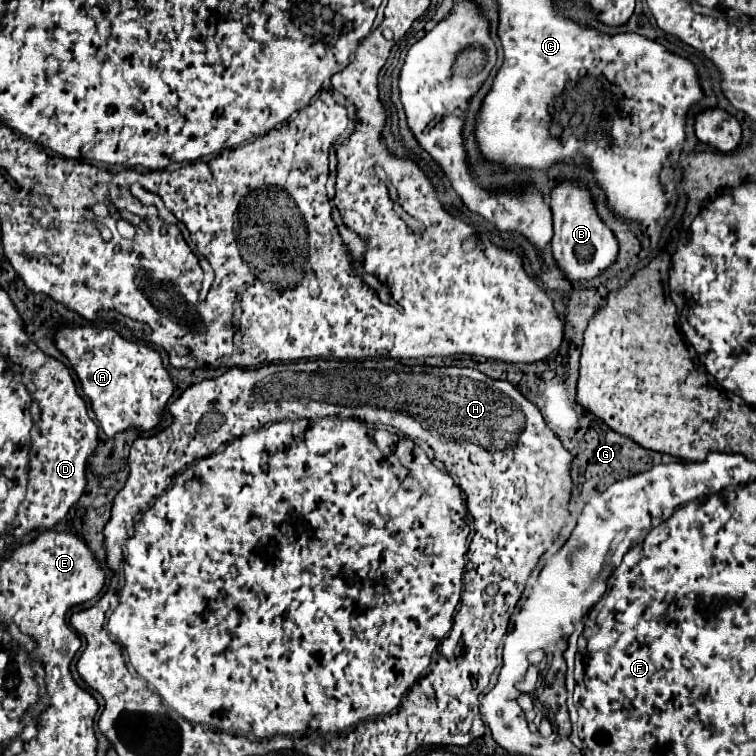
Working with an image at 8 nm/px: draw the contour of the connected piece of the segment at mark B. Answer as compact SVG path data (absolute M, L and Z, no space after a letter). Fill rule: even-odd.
M576 180L558 182L550 192L550 208L552 208L552 222L554 222L552 252L558 266L566 272L568 280L594 278L616 260L618 242L612 230L596 214L592 194L586 186L582 186Z

